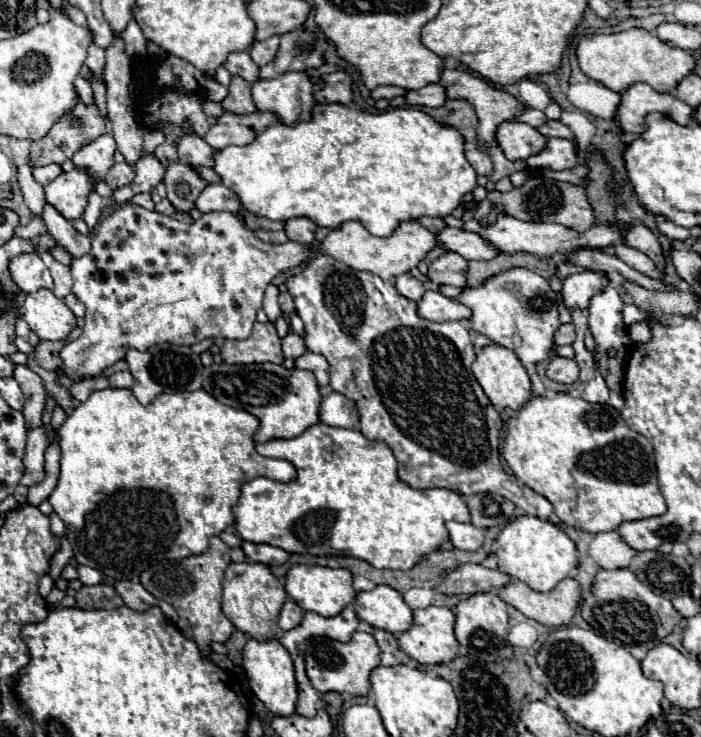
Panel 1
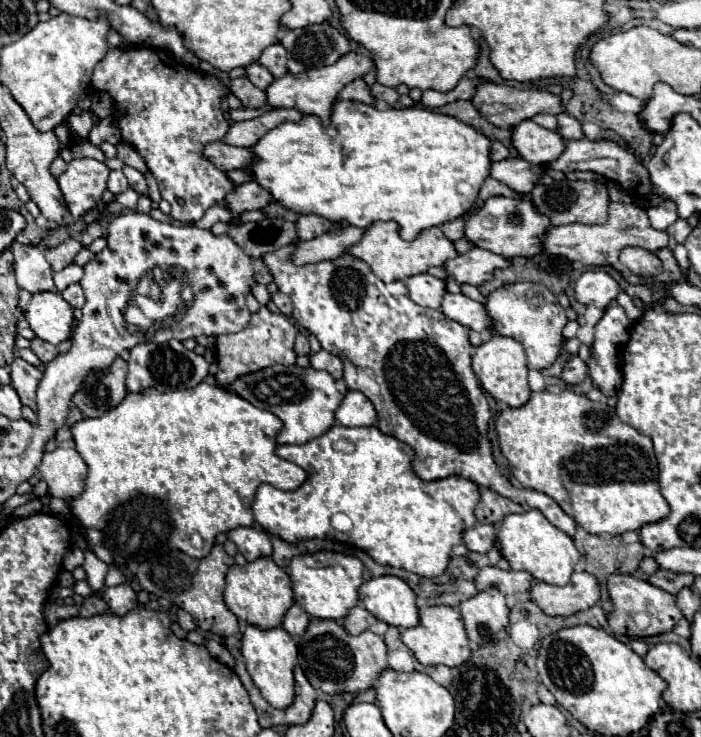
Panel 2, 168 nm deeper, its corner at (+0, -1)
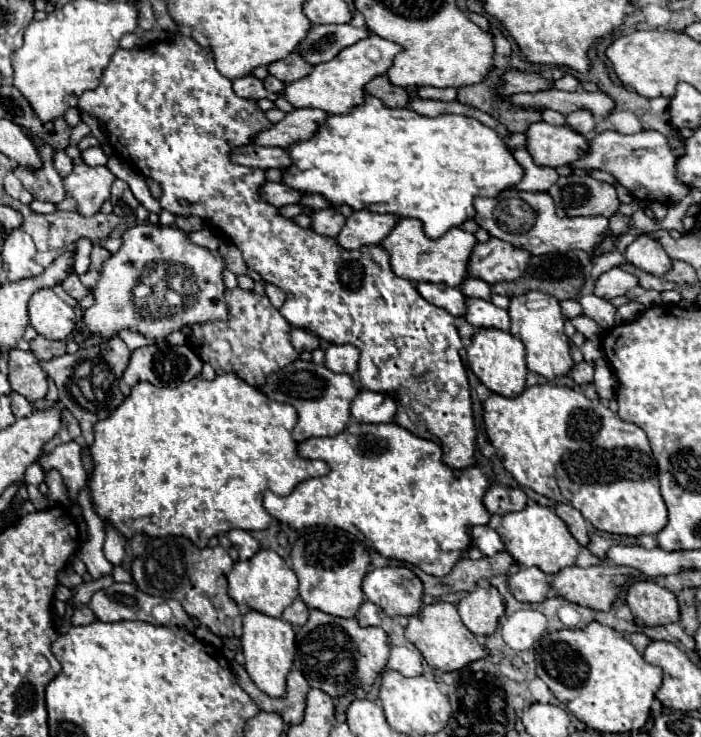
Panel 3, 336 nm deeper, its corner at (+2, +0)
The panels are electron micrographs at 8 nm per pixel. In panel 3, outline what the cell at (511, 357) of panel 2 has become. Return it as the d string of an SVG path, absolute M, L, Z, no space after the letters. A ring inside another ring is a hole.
M482 328L474 334L472 344L468 346L468 366L470 370L478 376L478 380L494 394L514 398L520 396L522 390L526 388L526 354L524 354L524 344L512 336L510 332L496 330L496 328Z

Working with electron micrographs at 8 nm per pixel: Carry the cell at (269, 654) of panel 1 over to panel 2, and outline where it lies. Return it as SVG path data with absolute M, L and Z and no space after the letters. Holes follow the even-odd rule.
M246 625L242 633L242 655L246 659L246 669L254 681L254 685L260 689L262 697L276 709L286 709L294 699L294 677L292 669L296 663L296 643L290 637L290 633L284 627L274 629L260 629L256 625Z

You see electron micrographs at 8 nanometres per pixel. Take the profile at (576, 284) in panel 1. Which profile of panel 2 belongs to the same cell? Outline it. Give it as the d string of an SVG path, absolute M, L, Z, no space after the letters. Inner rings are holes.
M588 271L576 281L576 299L584 305L594 305L598 309L606 309L616 295L620 293L620 285L614 277L604 271Z

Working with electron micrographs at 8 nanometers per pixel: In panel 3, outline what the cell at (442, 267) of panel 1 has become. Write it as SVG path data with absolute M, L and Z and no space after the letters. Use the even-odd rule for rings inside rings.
M490 238L488 242L474 246L466 272L470 278L480 278L488 284L496 284L522 276L528 260L528 252L522 252L504 240Z

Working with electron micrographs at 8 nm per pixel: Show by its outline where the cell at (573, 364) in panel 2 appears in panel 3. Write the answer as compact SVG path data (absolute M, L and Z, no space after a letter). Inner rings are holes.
M578 362L570 368L568 376L576 382L576 384L588 384L592 382L592 376L594 376L594 368L590 362Z

